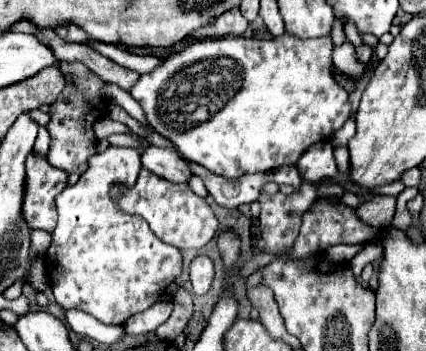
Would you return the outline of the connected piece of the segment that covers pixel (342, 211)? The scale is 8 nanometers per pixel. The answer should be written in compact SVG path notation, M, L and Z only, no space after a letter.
M318 197L312 207L306 211L304 221L302 221L302 229L300 235L294 243L292 249L292 257L306 257L308 253L324 253L328 247L338 245L338 243L346 243L346 245L364 245L364 243L376 243L382 239L384 229L376 229L368 223L364 223L356 209L338 203L336 199L328 199L328 197Z

